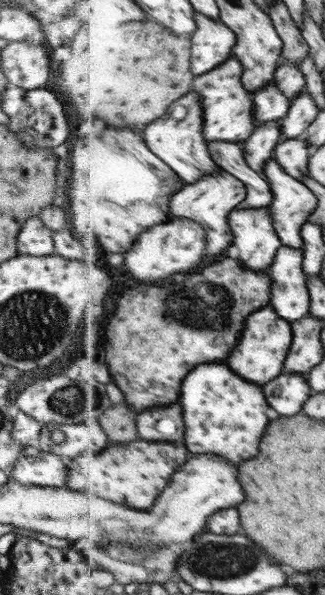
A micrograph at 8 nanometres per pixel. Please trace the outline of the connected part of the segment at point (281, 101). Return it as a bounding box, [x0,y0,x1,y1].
[254,81,292,124]

